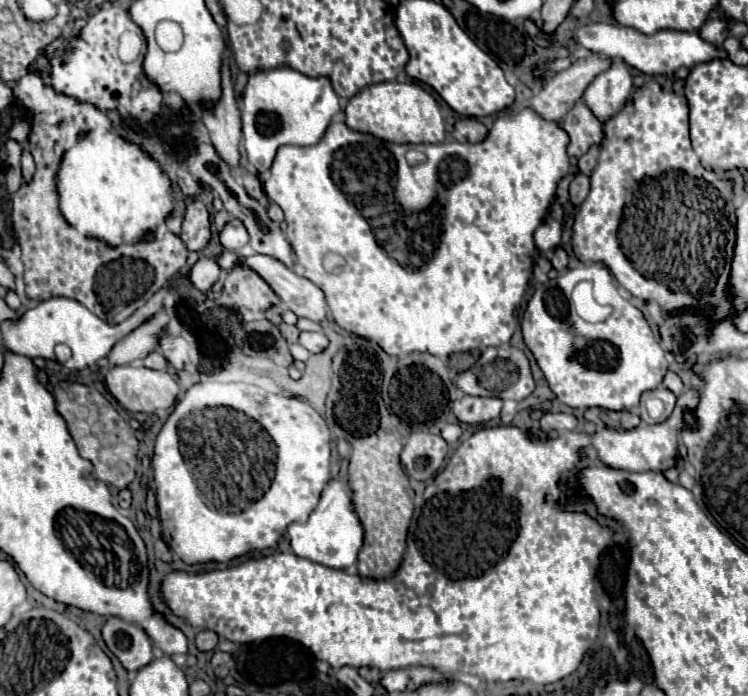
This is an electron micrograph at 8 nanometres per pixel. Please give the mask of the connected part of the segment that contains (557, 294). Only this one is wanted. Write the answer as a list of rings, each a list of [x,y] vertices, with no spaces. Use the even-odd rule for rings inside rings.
[[[599,262],[561,272],[551,288],[545,288],[545,284],[537,286],[527,304],[521,326],[525,344],[533,352],[551,390],[571,408],[637,408],[641,394],[657,388],[667,372],[667,360],[653,338],[645,316],[631,302],[621,298],[609,268]],[[581,280],[591,280],[595,284],[597,302],[613,308],[605,322],[587,324],[571,308],[573,286]]]

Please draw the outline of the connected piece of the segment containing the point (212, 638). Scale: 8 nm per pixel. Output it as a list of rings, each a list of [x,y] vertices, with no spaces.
[[[203,630],[203,632],[199,632],[197,638],[195,638],[195,646],[197,646],[201,652],[215,650],[217,642],[219,642],[219,638],[217,638],[217,634],[211,632],[211,630]]]

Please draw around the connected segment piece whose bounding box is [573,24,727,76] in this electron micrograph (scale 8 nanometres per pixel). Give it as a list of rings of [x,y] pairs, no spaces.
[[[585,24],[579,26],[573,34],[575,42],[581,44],[583,48],[603,54],[611,60],[623,60],[631,68],[637,68],[643,74],[651,76],[673,76],[679,68],[691,68],[695,64],[713,60],[713,58],[727,58],[727,50],[723,46],[715,46],[707,40],[703,40],[699,34],[691,32],[677,32],[677,30],[659,30],[651,36],[641,34],[635,28],[625,28],[625,26],[615,26],[615,24]]]

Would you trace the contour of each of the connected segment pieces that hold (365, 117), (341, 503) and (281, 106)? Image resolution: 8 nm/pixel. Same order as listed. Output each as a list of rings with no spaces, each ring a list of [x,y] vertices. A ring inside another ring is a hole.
[[[379,82],[363,88],[349,100],[345,110],[347,124],[353,130],[373,134],[397,144],[441,144],[447,138],[445,120],[437,100],[415,82]]]
[[[347,476],[331,478],[323,488],[321,500],[313,510],[313,514],[309,516],[309,520],[303,524],[301,522],[289,524],[287,536],[291,542],[291,550],[301,558],[307,558],[311,562],[317,562],[335,570],[347,570],[349,566],[357,564],[357,554],[363,548],[365,530],[353,506],[349,478]]]
[[[287,66],[251,74],[241,110],[241,134],[247,162],[251,162],[259,174],[269,172],[281,146],[313,146],[323,140],[333,116],[339,110],[339,96],[335,94],[331,80],[325,76],[311,78]]]

